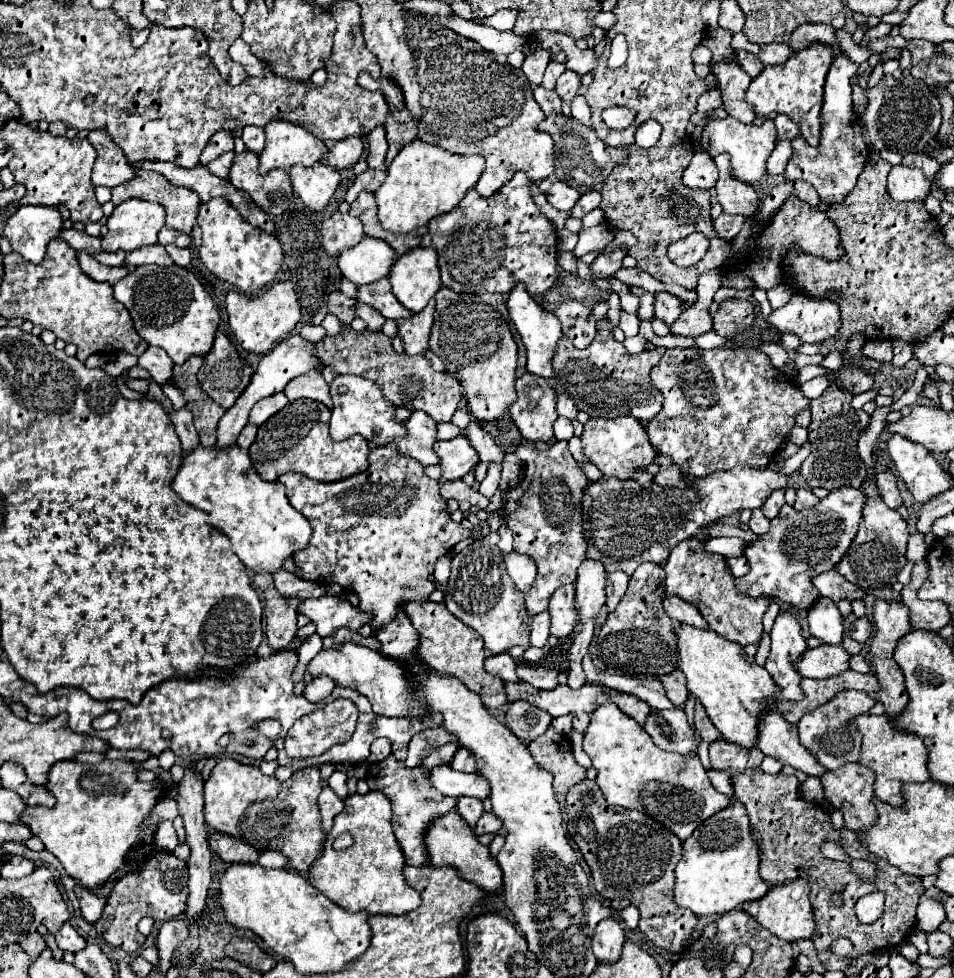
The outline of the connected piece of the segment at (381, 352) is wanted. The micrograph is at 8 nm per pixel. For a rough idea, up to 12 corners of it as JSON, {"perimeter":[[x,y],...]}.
{"perimeter":[[383,332],[325,336],[335,374],[381,386],[395,406],[451,422],[461,384],[423,356],[397,354]]}

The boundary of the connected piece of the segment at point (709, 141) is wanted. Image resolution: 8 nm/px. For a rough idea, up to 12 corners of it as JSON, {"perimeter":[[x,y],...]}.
{"perimeter":[[731,116],[711,120],[701,148],[727,152],[733,176],[753,184],[777,144],[769,118],[761,126]]}

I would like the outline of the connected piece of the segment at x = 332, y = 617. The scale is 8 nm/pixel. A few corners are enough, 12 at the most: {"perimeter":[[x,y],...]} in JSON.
{"perimeter":[[303,600],[297,612],[321,638],[357,632],[371,618],[349,600]]}

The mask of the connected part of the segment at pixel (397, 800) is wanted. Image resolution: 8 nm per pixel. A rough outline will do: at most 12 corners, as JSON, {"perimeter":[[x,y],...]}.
{"perimeter":[[385,758],[369,766],[369,790],[393,804],[407,864],[425,864],[419,834],[457,800],[429,784],[429,770]]}

